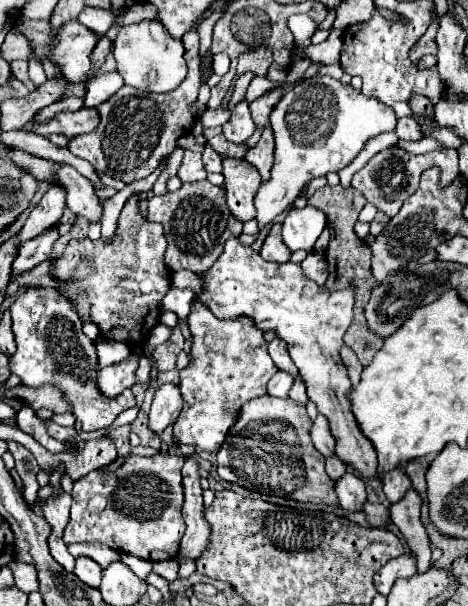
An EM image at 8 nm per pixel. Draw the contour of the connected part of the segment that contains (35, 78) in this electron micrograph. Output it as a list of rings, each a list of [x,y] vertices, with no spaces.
[[[29,59],[29,77],[31,77],[31,81],[33,81],[35,85],[41,85],[41,83],[47,81],[47,77],[45,77],[45,73],[43,73],[43,67],[41,67],[41,61]]]

